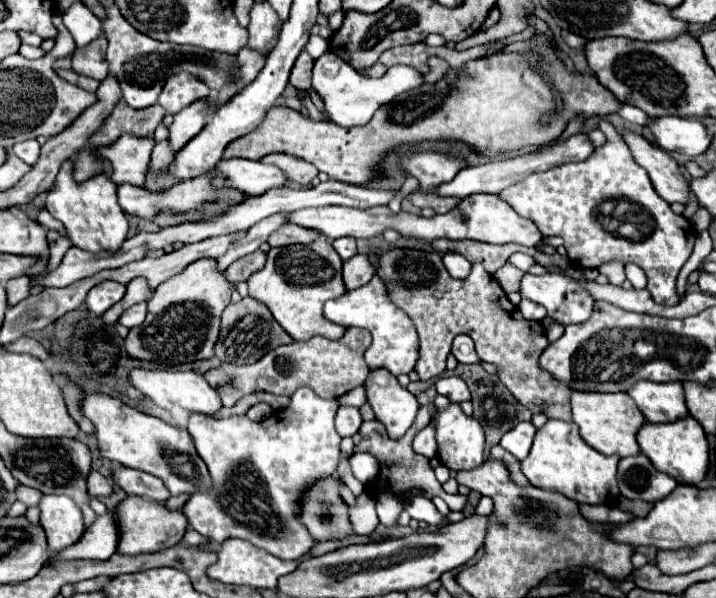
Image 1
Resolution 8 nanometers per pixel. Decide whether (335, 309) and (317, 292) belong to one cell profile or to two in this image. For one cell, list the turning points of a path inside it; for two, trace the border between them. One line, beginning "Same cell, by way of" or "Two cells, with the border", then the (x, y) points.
Two cells, with the border (347, 291), (343, 296), (327, 301), (323, 307), (324, 316), (328, 320), (330, 320), (330, 322), (335, 322), (340, 326), (346, 327), (347, 329)

